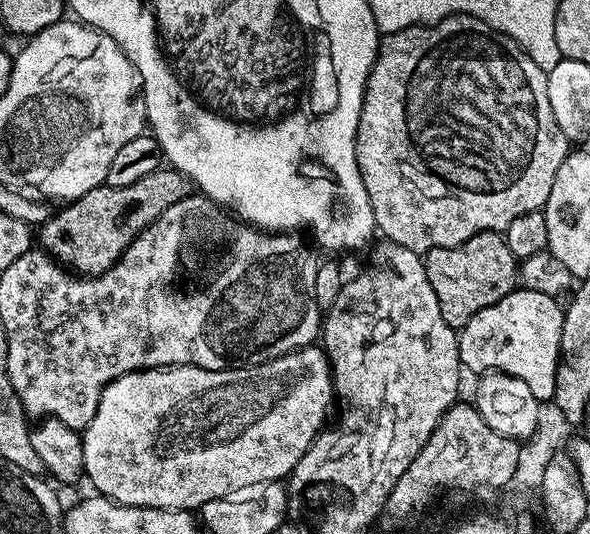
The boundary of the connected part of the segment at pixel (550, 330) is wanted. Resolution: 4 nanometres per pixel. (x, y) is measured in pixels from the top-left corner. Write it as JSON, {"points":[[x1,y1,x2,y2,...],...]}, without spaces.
{"points":[[526,289,510,291,489,309,478,311,458,332,460,364,474,373,504,371,525,381,535,398,554,400,564,313,559,303,554,295]]}

